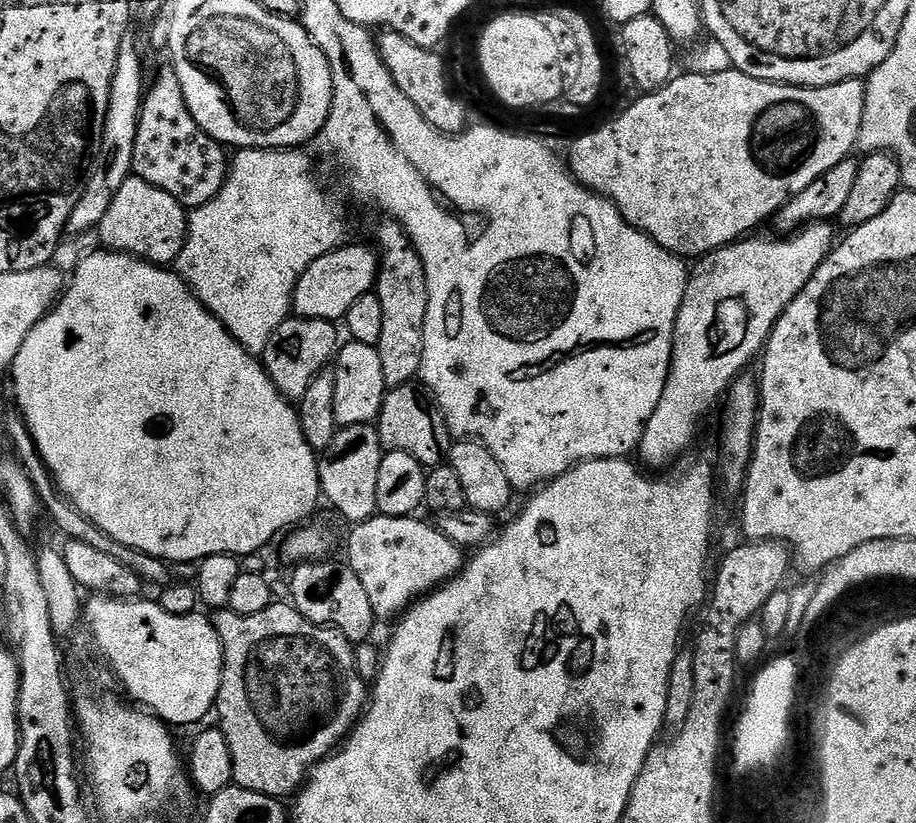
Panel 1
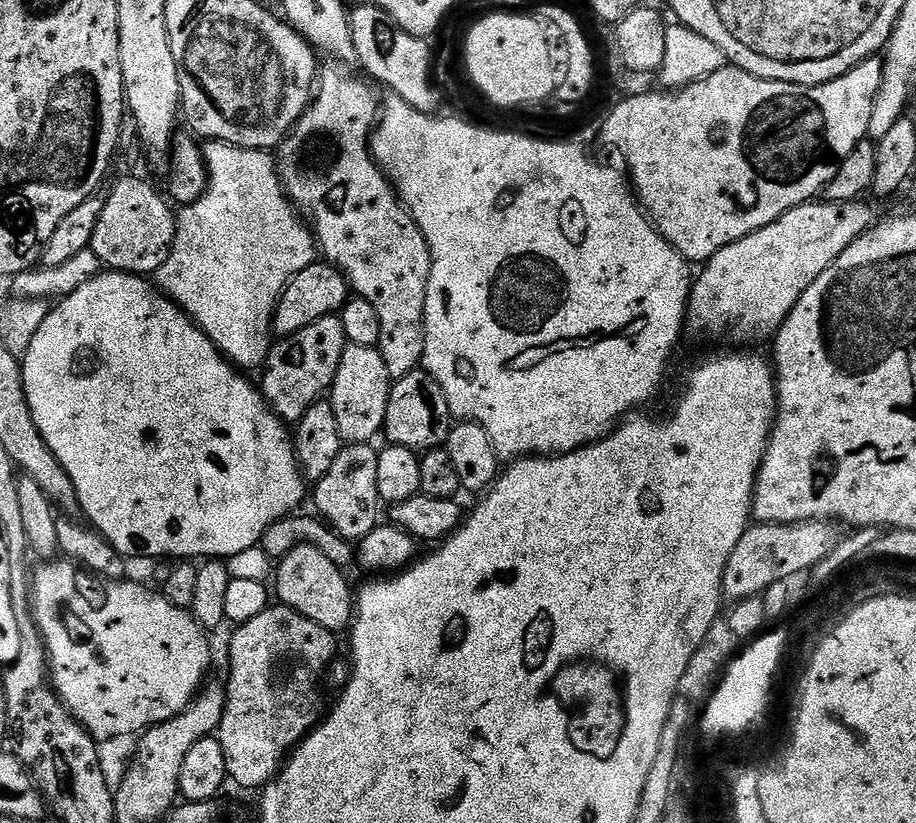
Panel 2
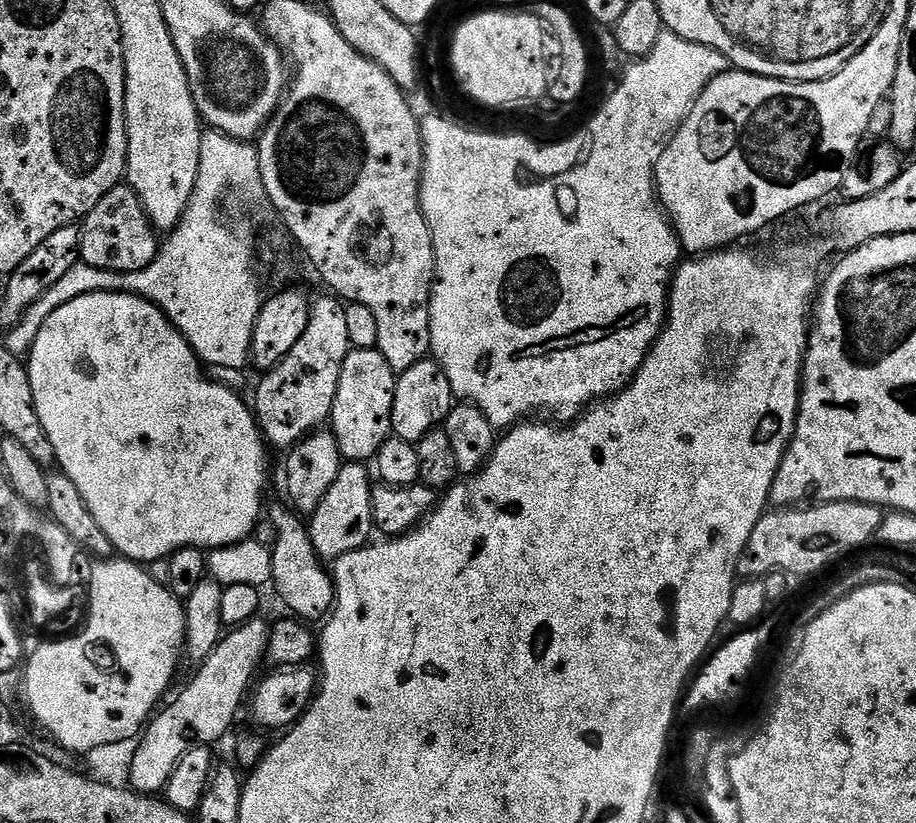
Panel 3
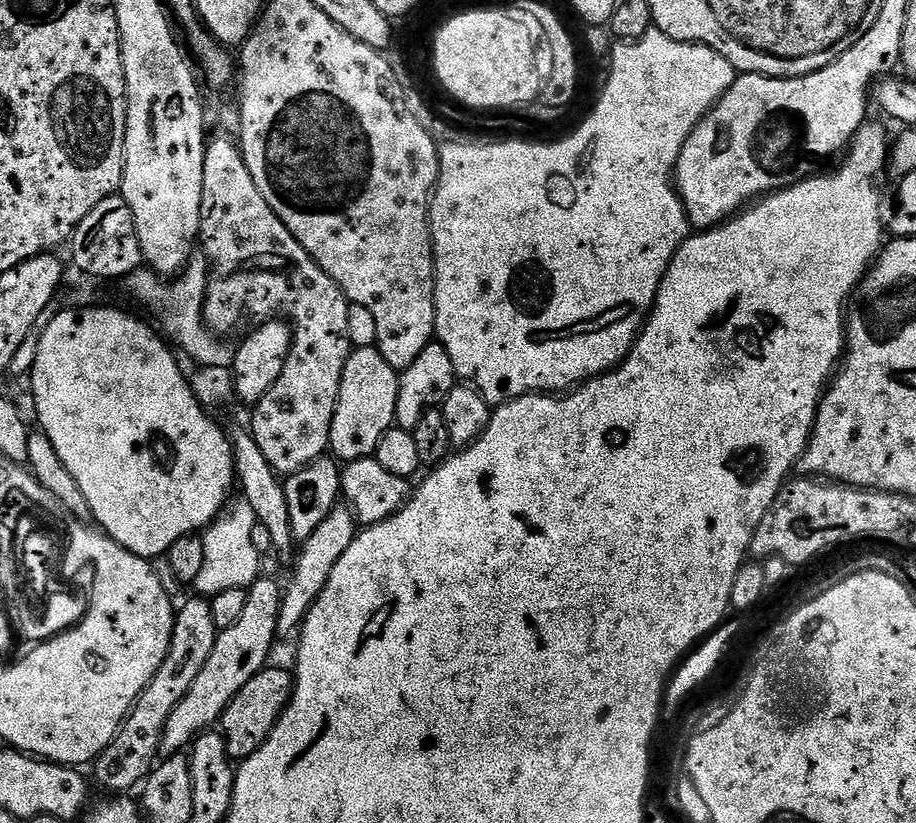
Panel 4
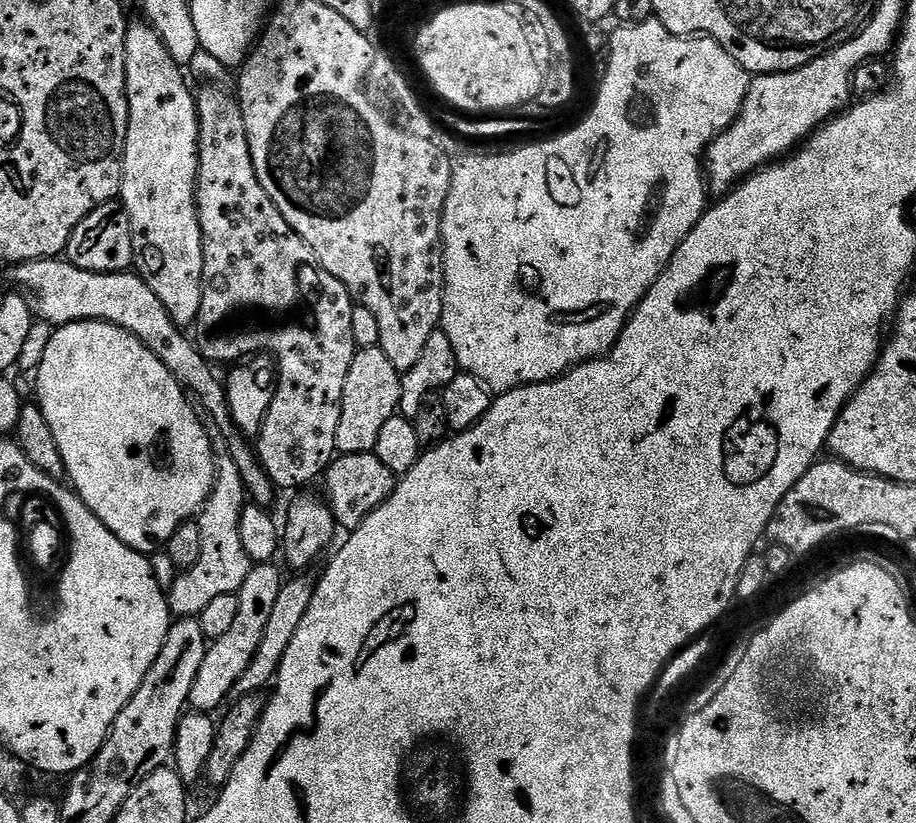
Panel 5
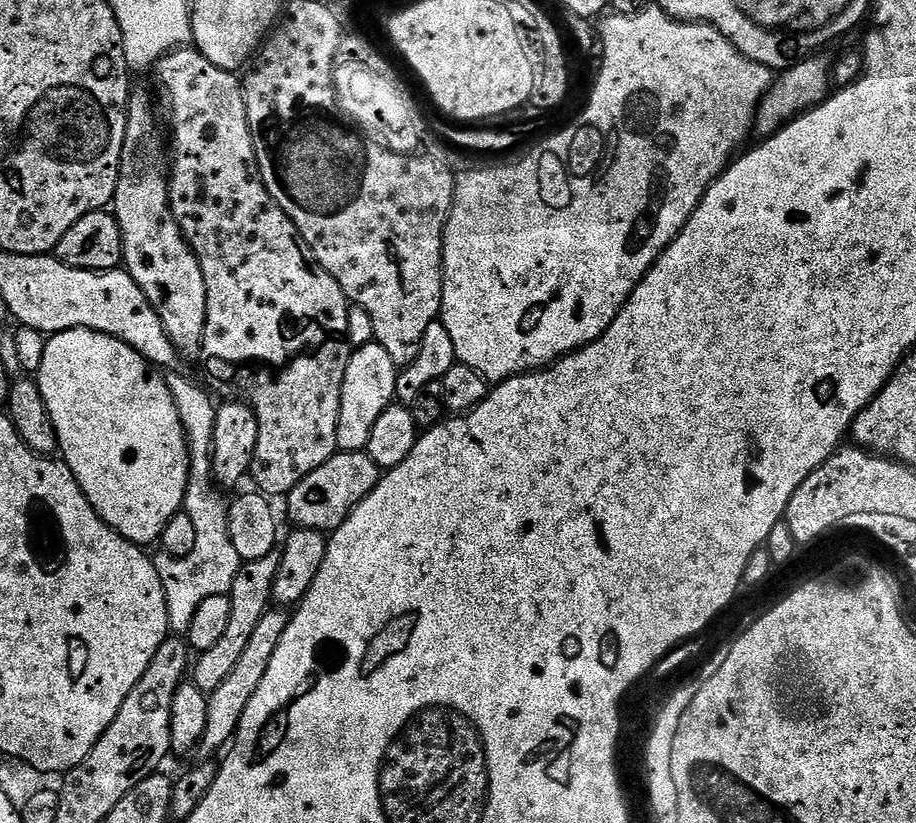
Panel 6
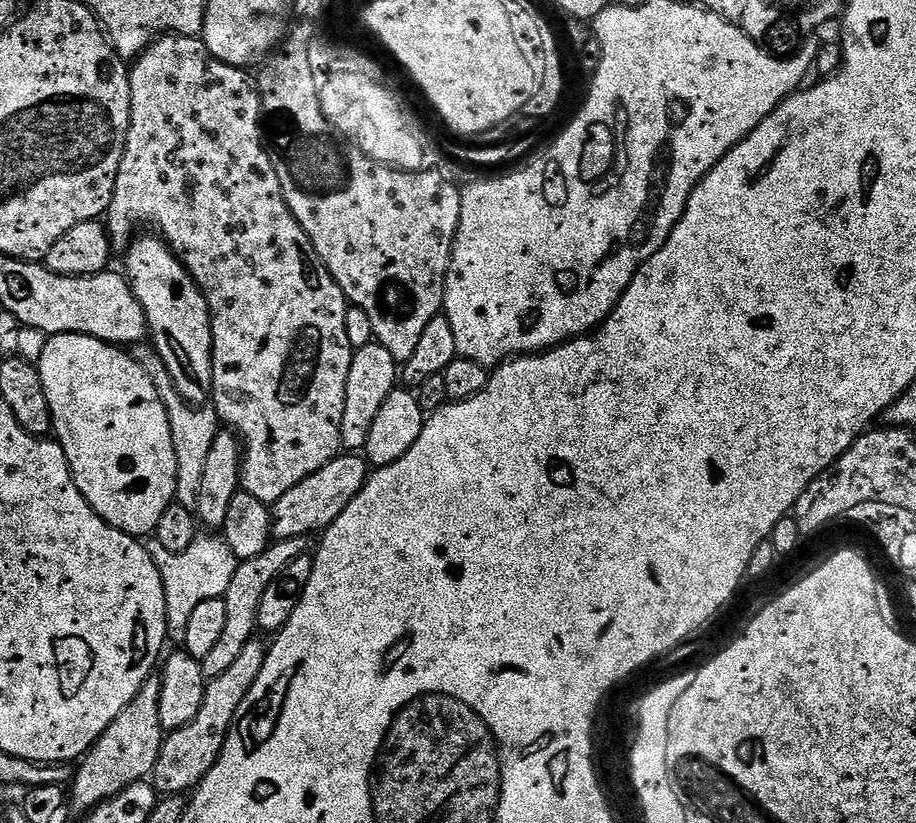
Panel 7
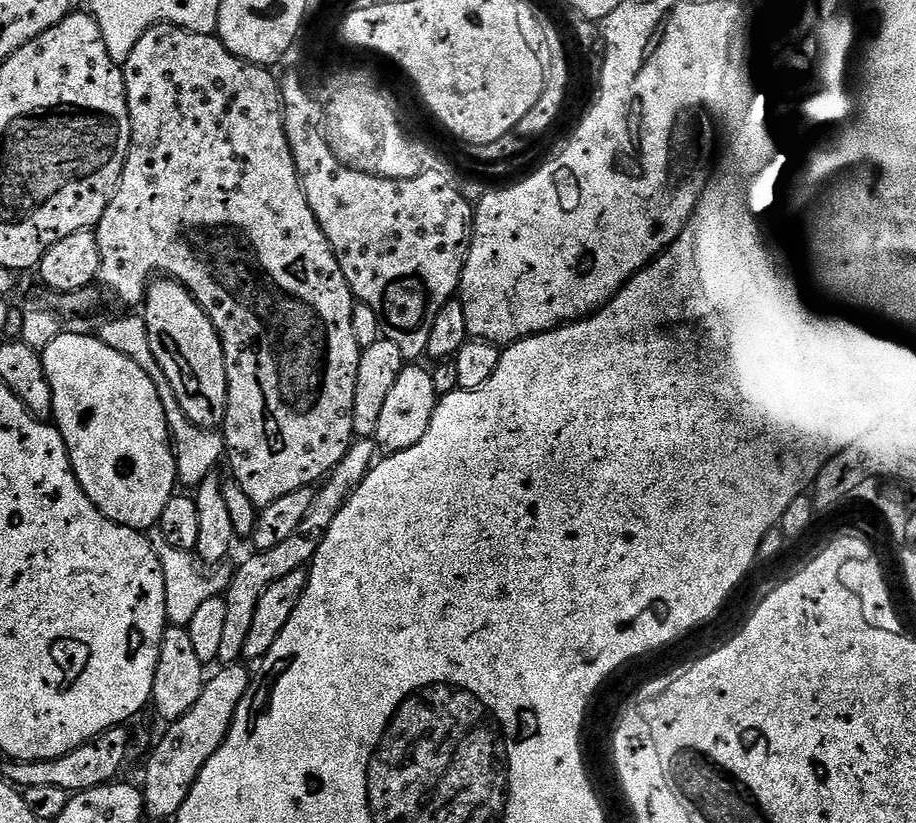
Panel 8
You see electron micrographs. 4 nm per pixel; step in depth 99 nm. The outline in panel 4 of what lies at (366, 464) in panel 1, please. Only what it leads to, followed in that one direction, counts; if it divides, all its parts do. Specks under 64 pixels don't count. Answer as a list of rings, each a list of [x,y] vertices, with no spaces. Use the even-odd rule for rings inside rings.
[[[337,506],[331,514],[310,534],[310,538],[299,545],[295,553],[296,565],[292,568],[292,577],[282,588],[280,597],[280,613],[278,614],[278,633],[281,637],[299,633],[308,612],[314,606],[314,602],[322,594],[326,582],[330,582],[330,574],[334,574],[334,566],[338,566],[338,558],[350,550],[350,542],[358,535],[356,517],[352,515],[351,508]]]

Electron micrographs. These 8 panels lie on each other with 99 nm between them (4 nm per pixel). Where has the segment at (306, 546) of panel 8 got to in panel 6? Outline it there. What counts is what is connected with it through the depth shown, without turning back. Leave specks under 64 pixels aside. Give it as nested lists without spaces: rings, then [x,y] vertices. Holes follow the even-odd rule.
[[[274,550],[268,556],[260,556],[256,560],[250,560],[240,565],[238,578],[234,578],[234,586],[230,593],[230,622],[222,639],[216,643],[212,649],[199,653],[195,657],[190,668],[190,680],[206,694],[211,694],[222,686],[230,670],[234,670],[235,664],[242,659],[242,654],[246,651],[246,645],[250,643],[250,637],[254,635],[254,629],[258,622],[270,611],[273,603],[272,587],[274,586],[274,574],[278,574],[280,565],[280,552]]]

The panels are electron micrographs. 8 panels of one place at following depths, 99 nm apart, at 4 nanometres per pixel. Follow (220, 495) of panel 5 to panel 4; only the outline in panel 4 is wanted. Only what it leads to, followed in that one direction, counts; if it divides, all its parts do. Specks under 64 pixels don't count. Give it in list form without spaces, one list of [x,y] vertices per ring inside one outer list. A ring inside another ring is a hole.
[[[236,498],[225,507],[224,511],[203,529],[204,557],[202,571],[199,572],[194,588],[204,598],[223,594],[226,590],[249,589],[255,580],[261,579],[260,560],[262,554],[254,550],[254,526],[256,515],[250,502]]]

